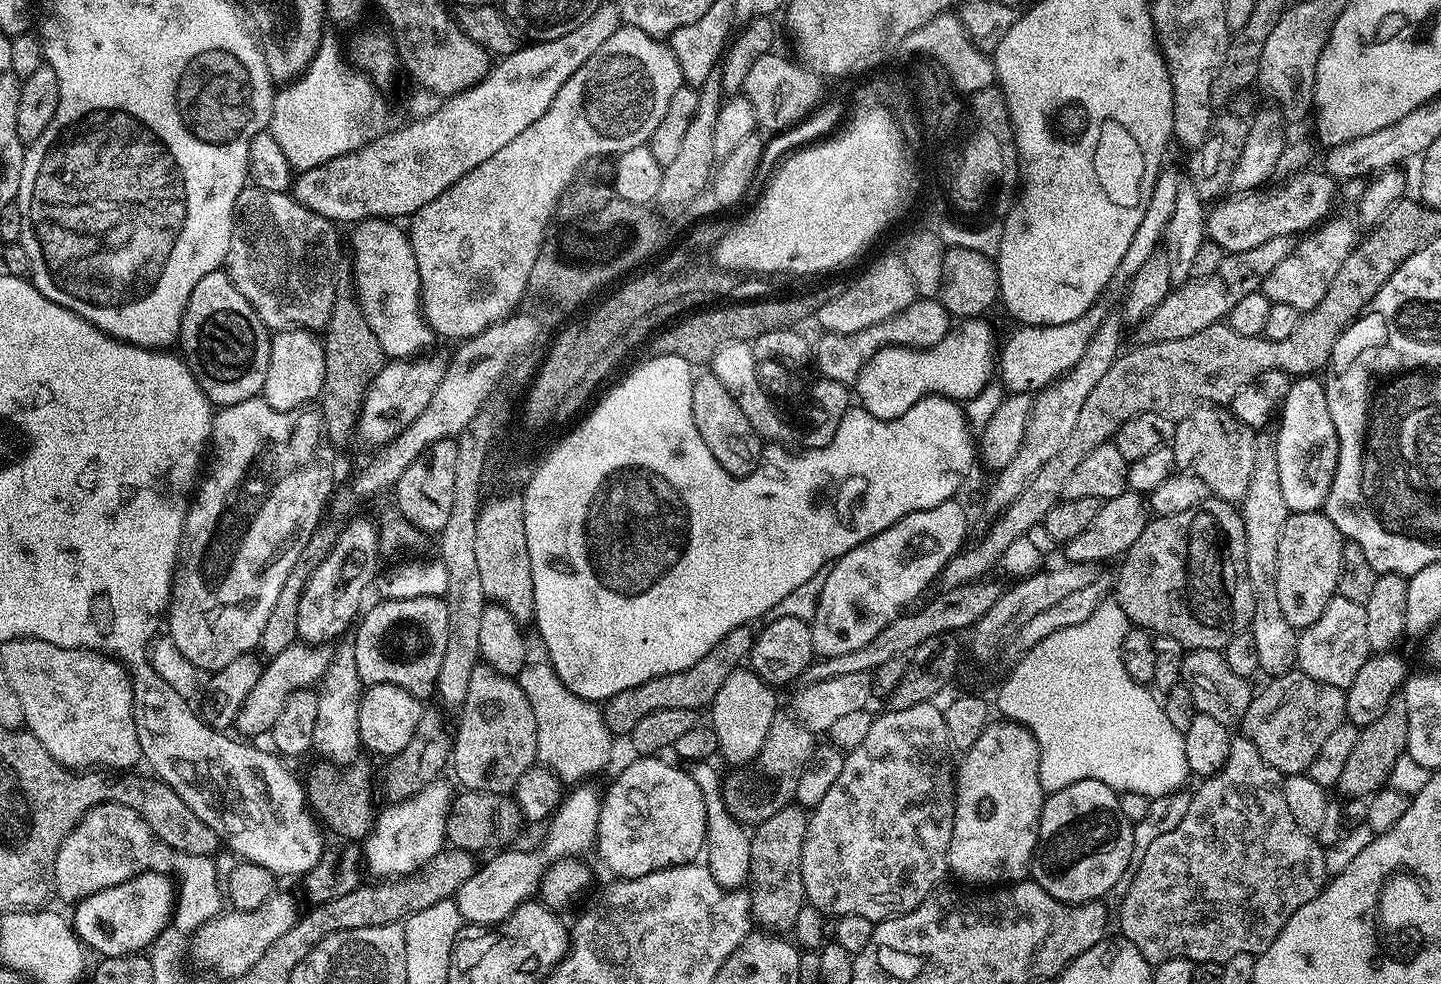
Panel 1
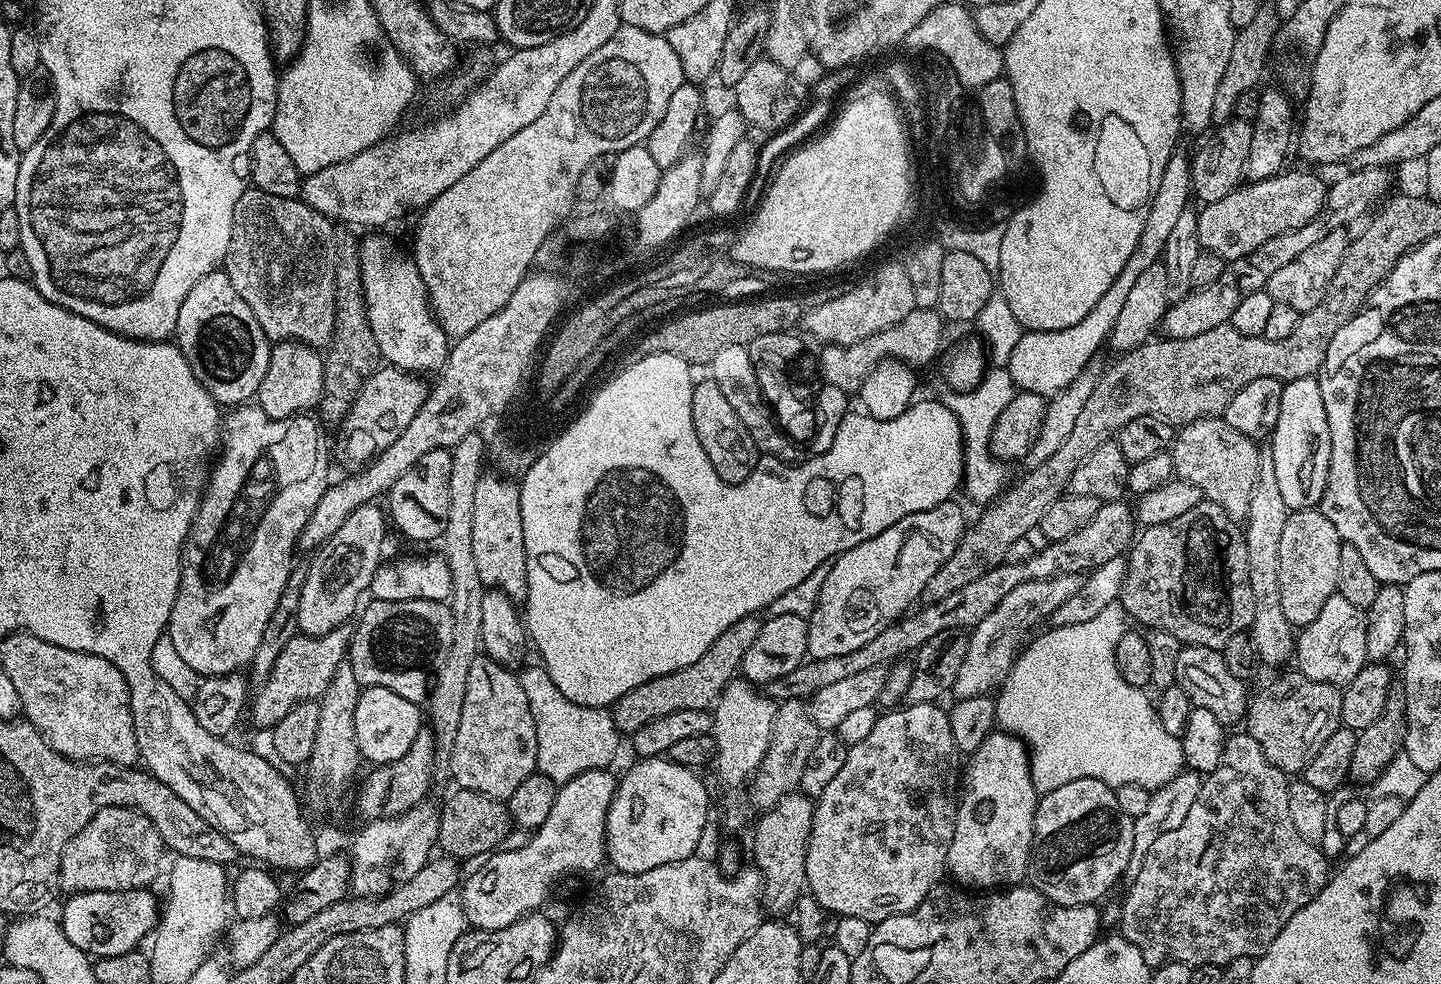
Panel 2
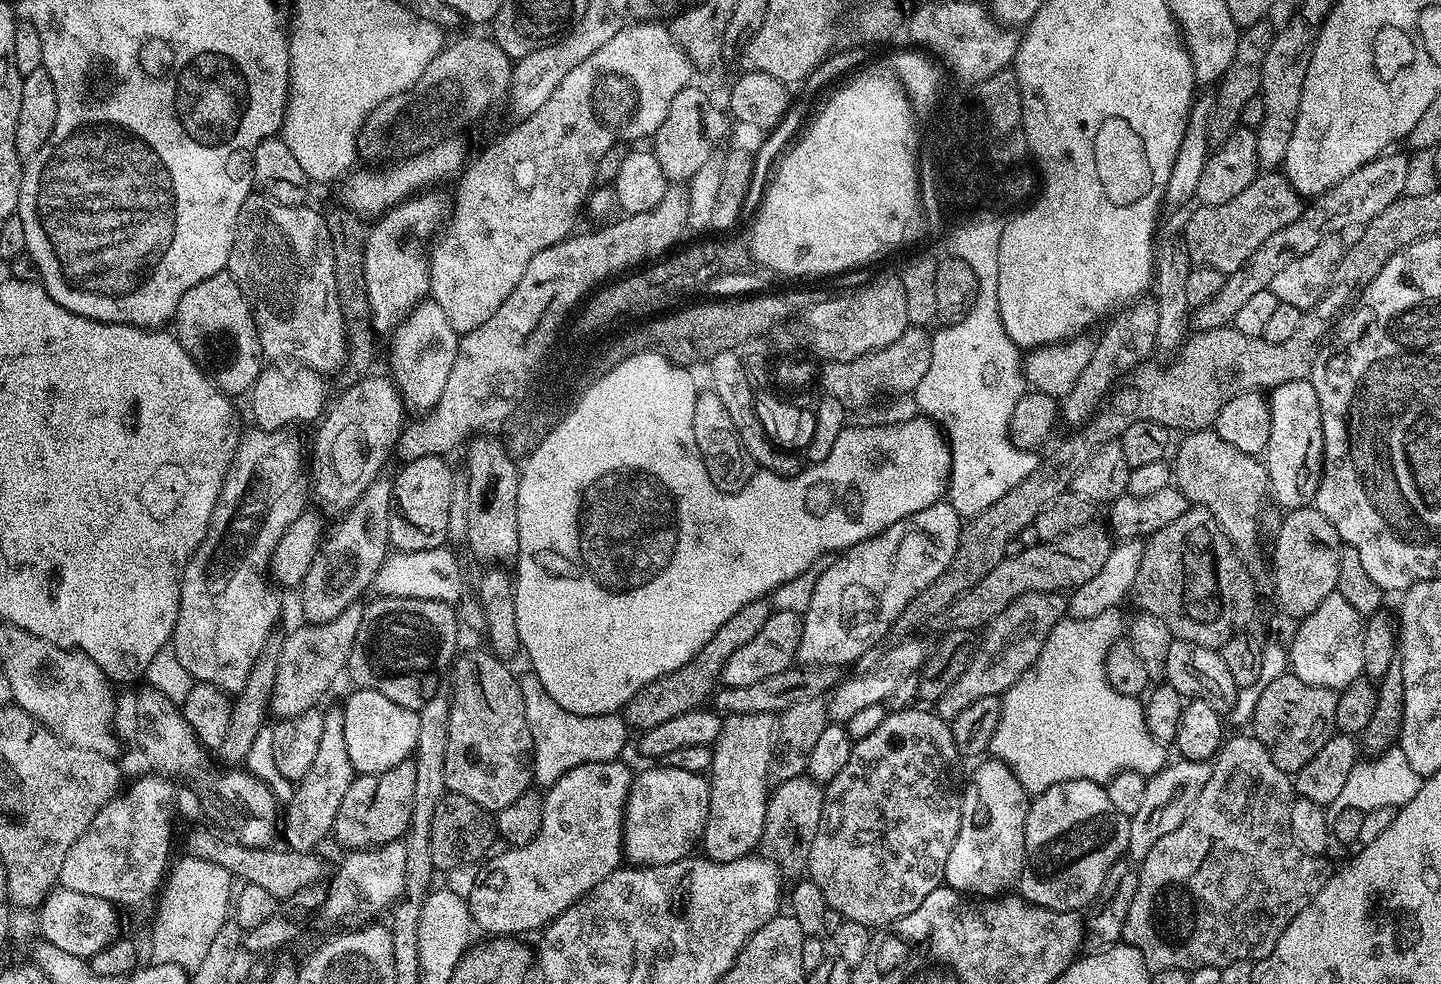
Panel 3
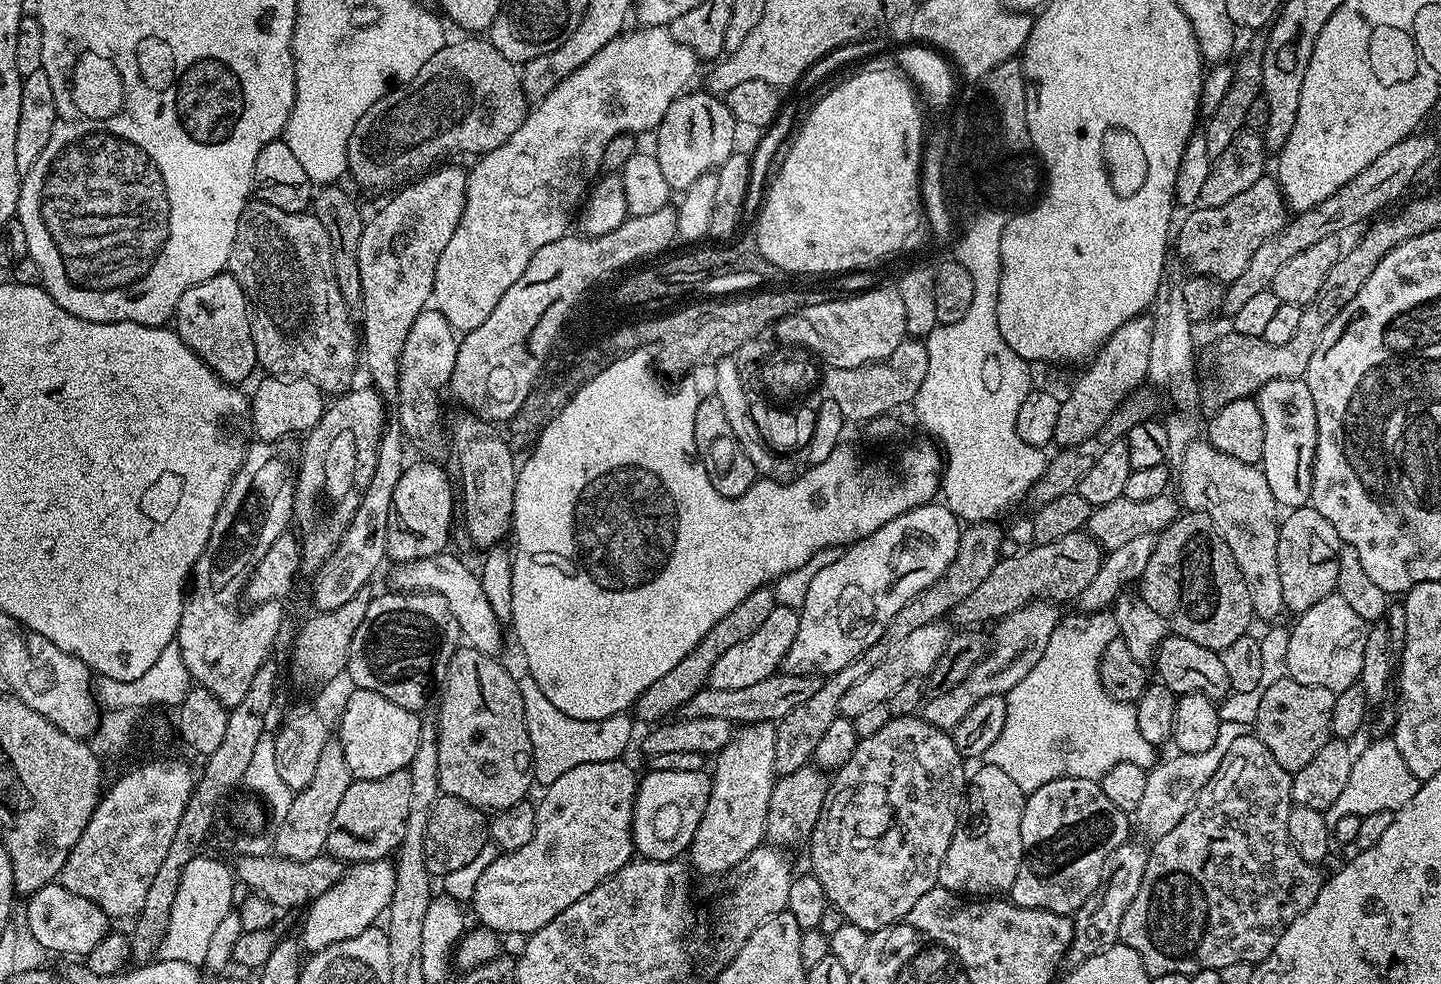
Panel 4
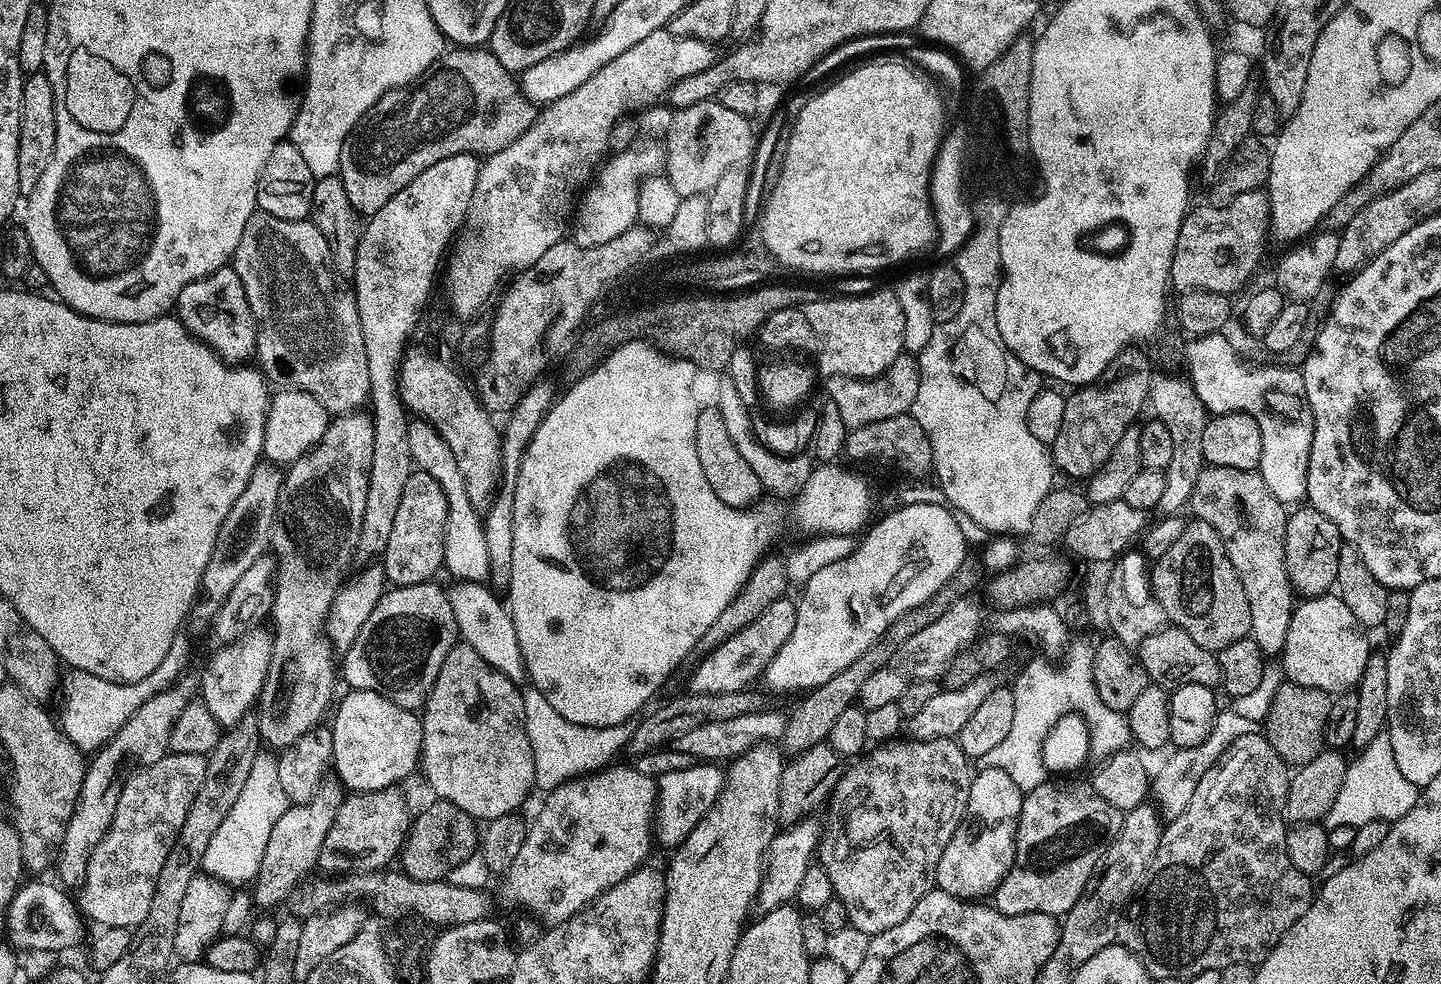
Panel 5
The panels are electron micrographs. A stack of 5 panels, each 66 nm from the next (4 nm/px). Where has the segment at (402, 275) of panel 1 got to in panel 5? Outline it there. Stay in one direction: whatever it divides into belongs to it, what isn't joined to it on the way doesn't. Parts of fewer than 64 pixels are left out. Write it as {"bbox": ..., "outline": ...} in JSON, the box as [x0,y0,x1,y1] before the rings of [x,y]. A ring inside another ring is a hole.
{"bbox":[407,418,490,582],"outline":[[[421,418],[411,419],[407,426],[410,454],[415,467],[419,471],[430,474],[440,483],[446,494],[449,513],[460,512],[460,520],[449,518],[446,522],[446,534],[444,535],[444,563],[445,569],[456,575],[462,582],[484,582],[488,580],[488,567],[490,566],[490,554],[486,550],[486,534],[484,533],[484,521],[481,513],[470,506],[470,498],[466,494],[466,482],[462,482],[462,473],[458,470],[458,462],[454,462],[454,454],[450,446],[428,420]]]}

